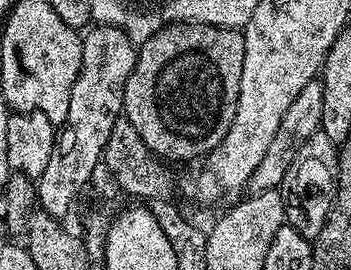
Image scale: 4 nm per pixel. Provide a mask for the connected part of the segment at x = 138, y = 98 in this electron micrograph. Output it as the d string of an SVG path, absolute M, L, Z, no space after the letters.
M169 24L167 28L154 32L152 38L143 42L137 49L137 54L138 57L134 63L132 74L128 74L128 82L124 86L124 102L122 103L124 117L136 128L136 133L140 134L140 138L143 139L154 156L163 161L194 159L197 161L199 158L205 158L212 149L220 146L220 142L224 142L224 134L228 134L228 130L234 121L236 102L240 94L240 78L244 70L244 38L242 32L237 28L221 28L211 24Z

